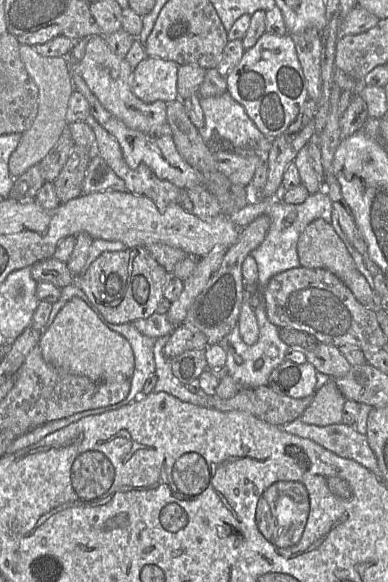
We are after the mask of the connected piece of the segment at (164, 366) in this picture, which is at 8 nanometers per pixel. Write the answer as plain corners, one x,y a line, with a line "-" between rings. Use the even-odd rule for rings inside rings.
170,335
157,338
154,345
154,360
155,360
155,375
157,376
157,382
152,392
166,392
183,402
189,402
191,404
210,407
207,401
206,394
197,395
191,393
185,385
172,374
170,367
170,360
164,356
163,350

